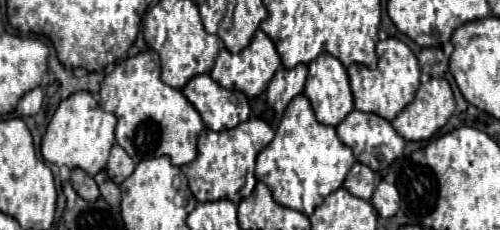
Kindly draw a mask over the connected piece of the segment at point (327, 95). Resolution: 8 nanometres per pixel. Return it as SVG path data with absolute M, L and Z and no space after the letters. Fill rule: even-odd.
M320 54L308 64L304 96L310 100L316 120L326 126L338 126L354 110L346 68L330 54Z

